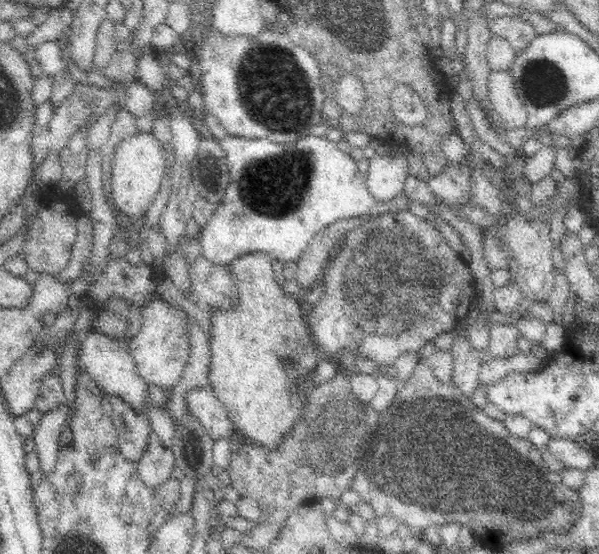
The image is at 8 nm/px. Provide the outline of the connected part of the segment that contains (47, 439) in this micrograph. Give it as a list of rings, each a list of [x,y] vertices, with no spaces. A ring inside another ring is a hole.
[[[66,405],[53,409],[51,413],[42,415],[39,425],[34,427],[35,452],[40,459],[40,469],[44,473],[53,471],[60,455],[59,437],[65,425]]]

